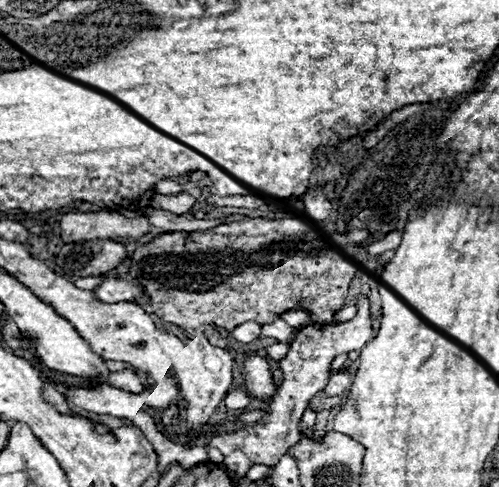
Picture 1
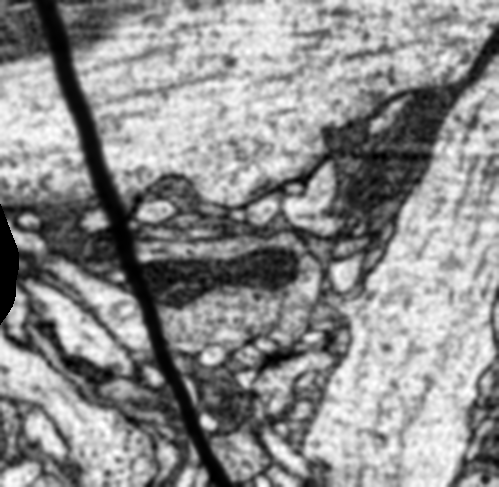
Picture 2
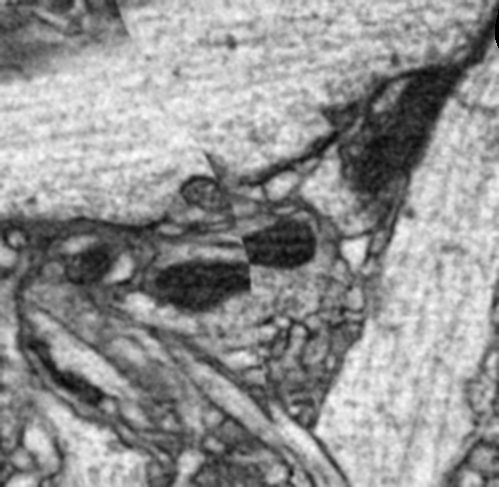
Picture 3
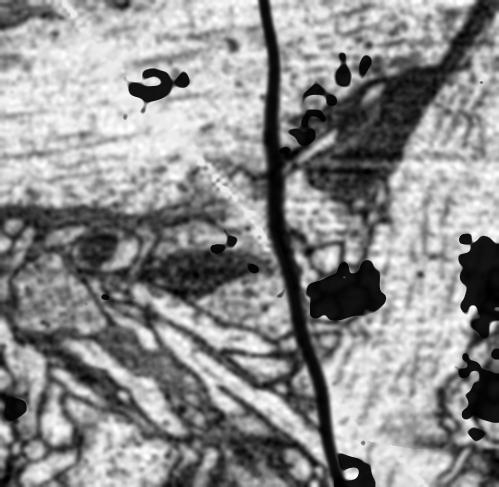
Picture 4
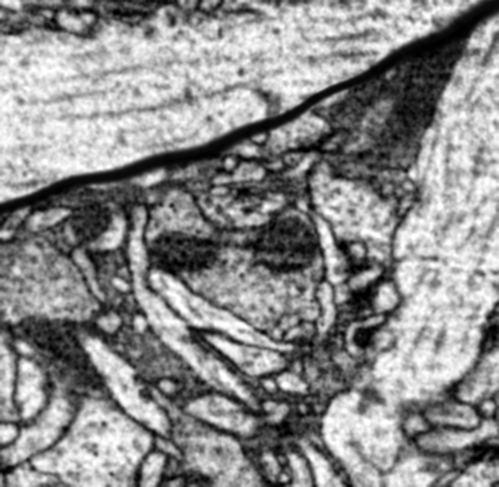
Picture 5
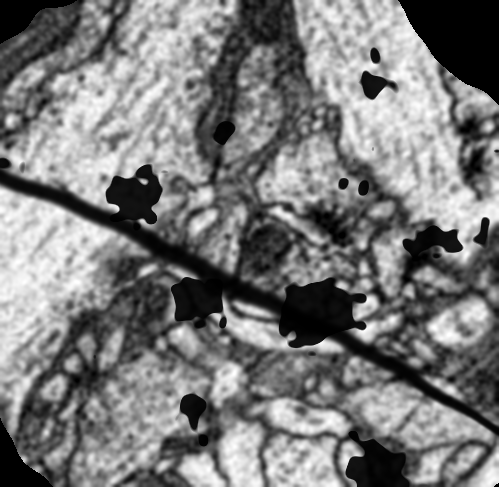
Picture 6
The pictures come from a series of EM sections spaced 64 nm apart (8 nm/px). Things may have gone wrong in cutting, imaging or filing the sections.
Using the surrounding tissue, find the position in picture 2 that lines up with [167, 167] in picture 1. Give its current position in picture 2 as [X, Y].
[146, 176]

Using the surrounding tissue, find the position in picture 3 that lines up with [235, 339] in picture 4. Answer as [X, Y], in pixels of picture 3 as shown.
[235, 350]

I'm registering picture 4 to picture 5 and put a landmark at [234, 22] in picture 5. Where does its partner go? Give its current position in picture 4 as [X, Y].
[225, 4]

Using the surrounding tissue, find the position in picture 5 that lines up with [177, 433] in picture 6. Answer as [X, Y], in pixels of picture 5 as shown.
[37, 326]

